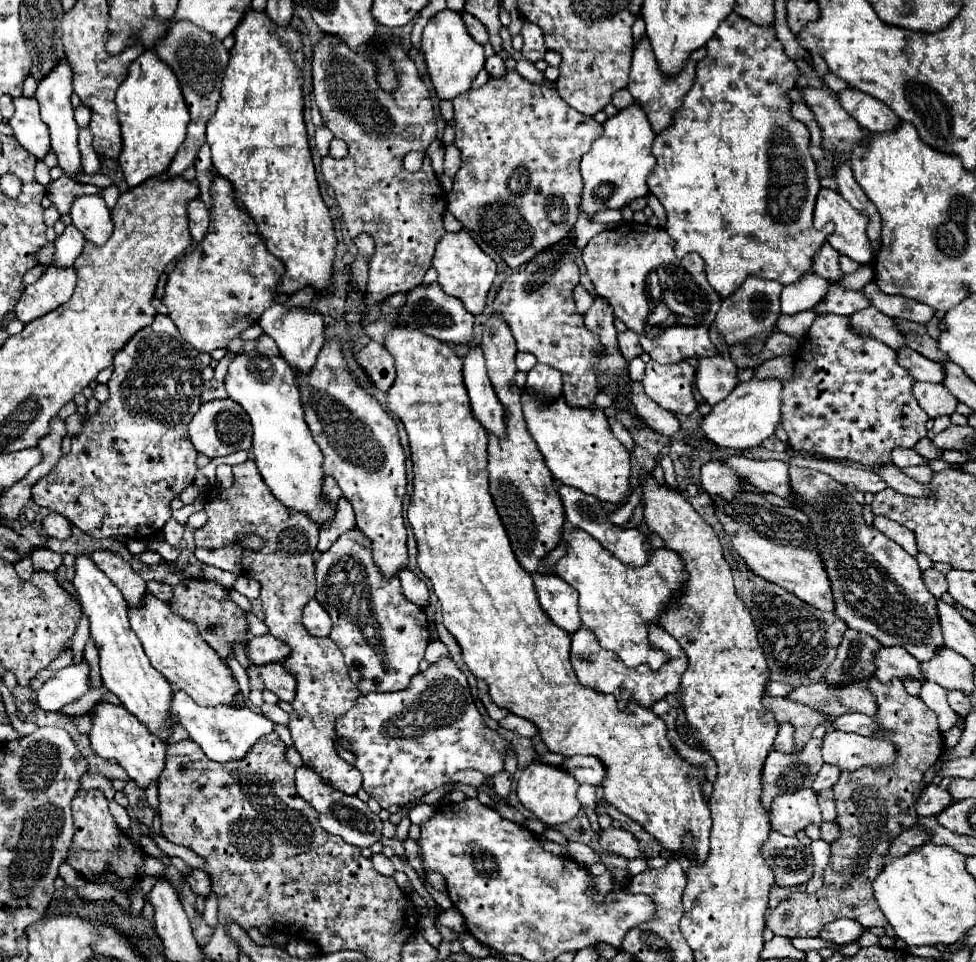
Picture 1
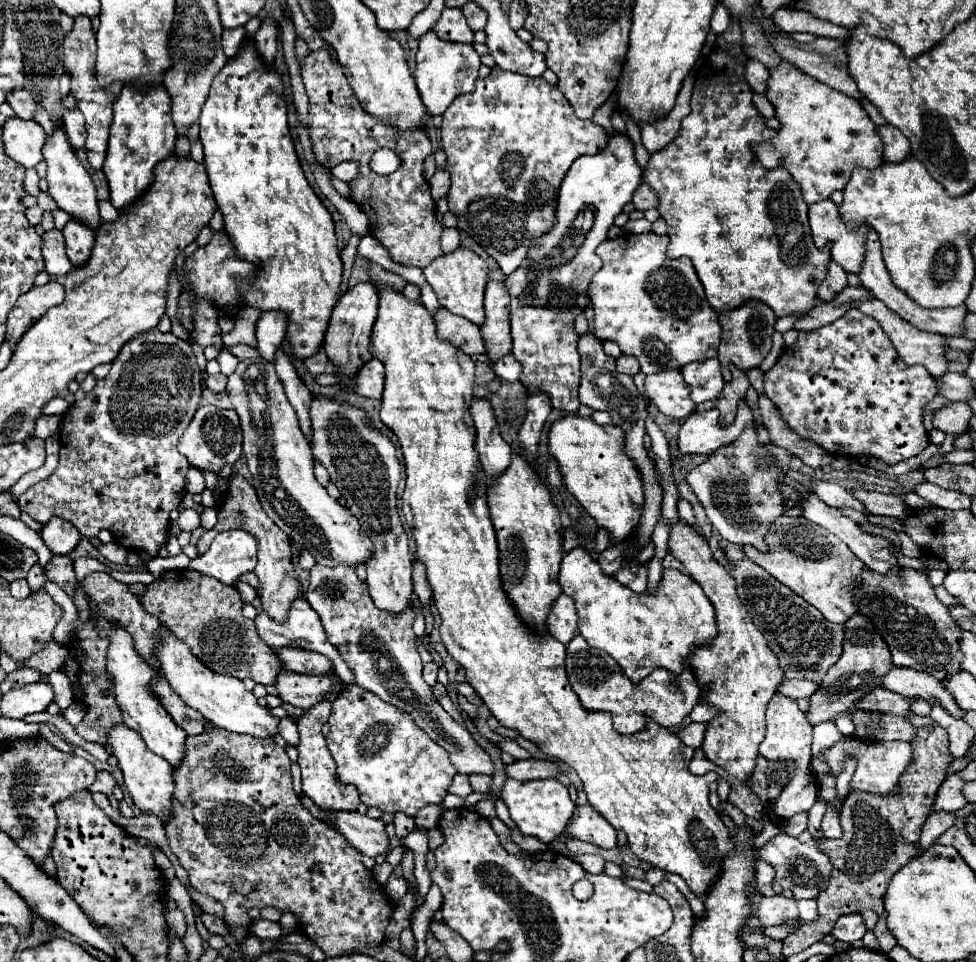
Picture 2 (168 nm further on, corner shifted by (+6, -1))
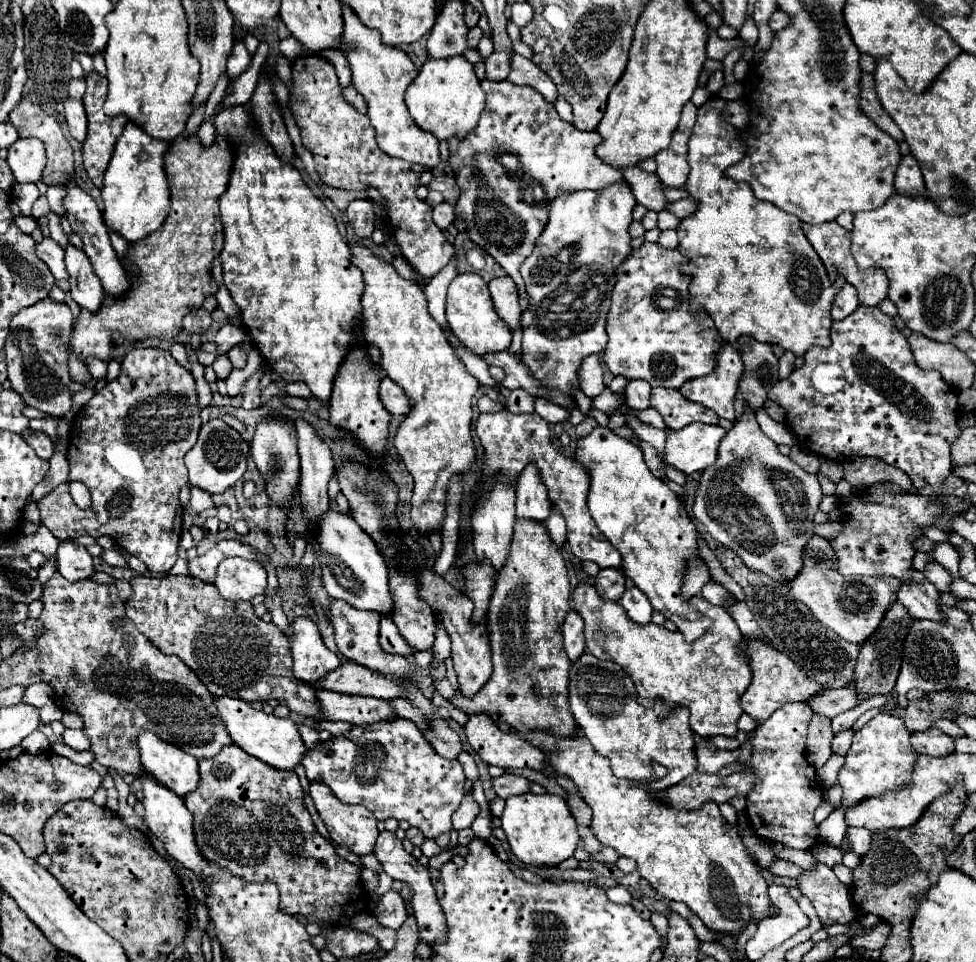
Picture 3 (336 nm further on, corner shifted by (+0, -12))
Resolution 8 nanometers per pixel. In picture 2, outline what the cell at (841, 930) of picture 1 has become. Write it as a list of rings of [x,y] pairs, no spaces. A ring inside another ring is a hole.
[[[844,914],[838,918],[832,936],[840,942],[848,942],[854,944],[858,940],[862,940],[862,936],[866,934],[866,924],[864,918],[860,914]]]

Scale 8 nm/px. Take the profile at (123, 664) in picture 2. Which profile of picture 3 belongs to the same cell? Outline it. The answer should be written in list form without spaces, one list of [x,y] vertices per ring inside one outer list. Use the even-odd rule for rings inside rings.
[[[148,729],[140,731],[138,749],[144,769],[148,769],[162,785],[168,785],[180,797],[196,789],[200,777],[198,761],[192,755],[168,741],[160,741],[160,737]]]

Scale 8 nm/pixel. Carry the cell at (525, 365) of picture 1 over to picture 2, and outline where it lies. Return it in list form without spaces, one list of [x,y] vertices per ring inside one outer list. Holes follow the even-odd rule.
[[[506,354],[502,358],[498,358],[496,362],[490,364],[492,366],[492,372],[502,378],[502,380],[508,380],[508,382],[516,382],[520,372],[522,372],[522,366],[518,364],[518,360],[512,356],[512,354]]]

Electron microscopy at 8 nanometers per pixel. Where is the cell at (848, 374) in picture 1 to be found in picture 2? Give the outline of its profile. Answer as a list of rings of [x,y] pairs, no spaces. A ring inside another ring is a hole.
[[[852,308],[842,318],[838,318],[836,322],[832,322],[828,326],[822,326],[822,328],[812,330],[812,332],[798,332],[798,342],[794,346],[786,348],[782,352],[782,356],[778,358],[778,362],[764,374],[764,392],[778,406],[782,418],[786,420],[786,424],[798,436],[808,438],[808,440],[814,440],[826,452],[840,454],[840,456],[862,456],[862,454],[870,454],[870,456],[880,458],[880,460],[884,460],[888,464],[896,464],[896,462],[908,460],[912,456],[918,456],[922,450],[926,450],[926,444],[930,444],[928,432],[926,432],[926,428],[922,424],[922,418],[924,418],[924,408],[936,396],[938,390],[934,388],[934,378],[928,374],[928,370],[924,366],[918,366],[918,364],[908,366],[906,362],[902,362],[902,358],[898,356],[898,352],[890,344],[890,338],[884,334],[884,330],[878,326],[878,322],[874,318],[866,318],[866,314],[862,314],[860,310]]]

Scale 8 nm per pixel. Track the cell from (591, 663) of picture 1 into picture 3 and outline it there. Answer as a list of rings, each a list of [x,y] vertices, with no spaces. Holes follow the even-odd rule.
[[[582,653],[570,667],[568,701],[576,723],[582,727],[592,747],[610,759],[610,767],[616,777],[648,781],[650,789],[664,791],[690,773],[696,771],[694,755],[694,731],[690,727],[690,711],[686,707],[674,707],[670,715],[660,717],[664,703],[658,699],[654,709],[642,707],[636,701],[636,687],[624,669],[612,661],[602,661],[592,653]],[[656,761],[670,769],[664,779],[652,777],[650,763]]]

